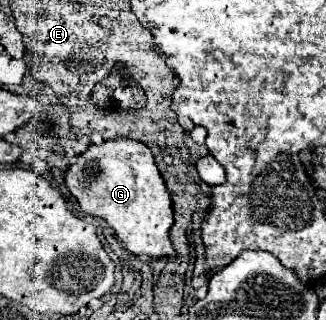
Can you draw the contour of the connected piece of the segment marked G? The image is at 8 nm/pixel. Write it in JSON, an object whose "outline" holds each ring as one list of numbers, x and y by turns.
{"outline":[[114,137,102,145,90,145,66,171,66,187,80,203,82,211,102,217,124,243,124,247,142,257,174,257,168,237,172,219,172,201,154,163,152,151,130,137]]}

